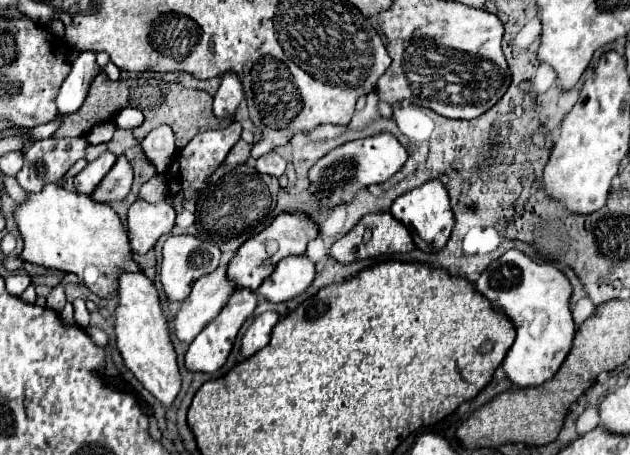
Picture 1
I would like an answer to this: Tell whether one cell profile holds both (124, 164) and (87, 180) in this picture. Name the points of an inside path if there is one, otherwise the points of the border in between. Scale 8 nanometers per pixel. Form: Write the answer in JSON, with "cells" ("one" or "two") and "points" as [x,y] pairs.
{"cells":"two","points":[[91,196],[101,183],[101,180],[105,178],[109,170],[115,165],[118,157]]}

